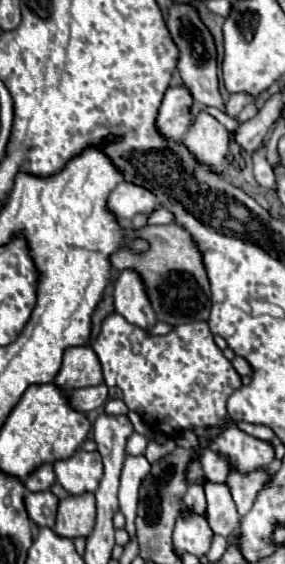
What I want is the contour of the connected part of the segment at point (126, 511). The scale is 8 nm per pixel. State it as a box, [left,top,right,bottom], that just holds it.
[120,456,150,540]

